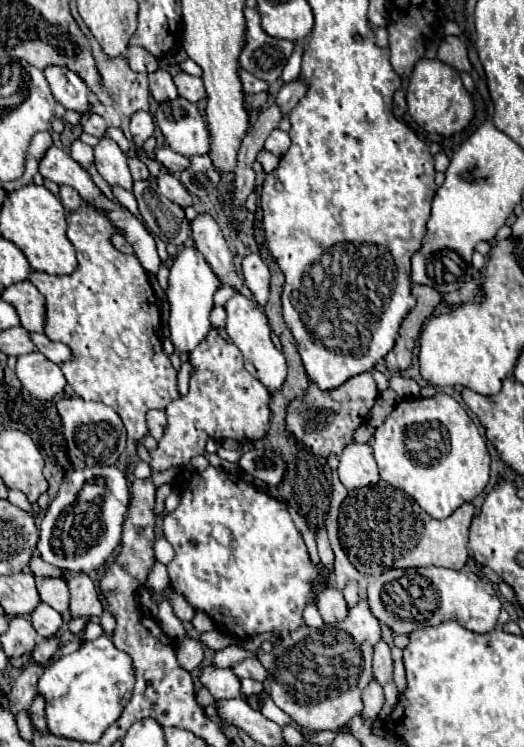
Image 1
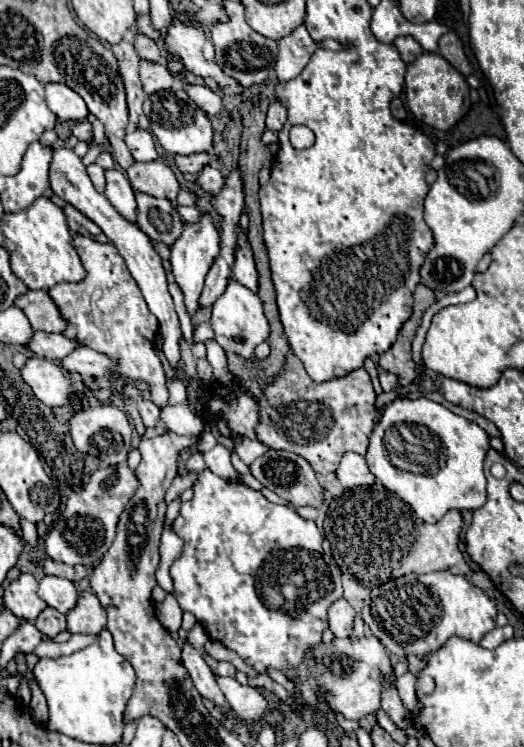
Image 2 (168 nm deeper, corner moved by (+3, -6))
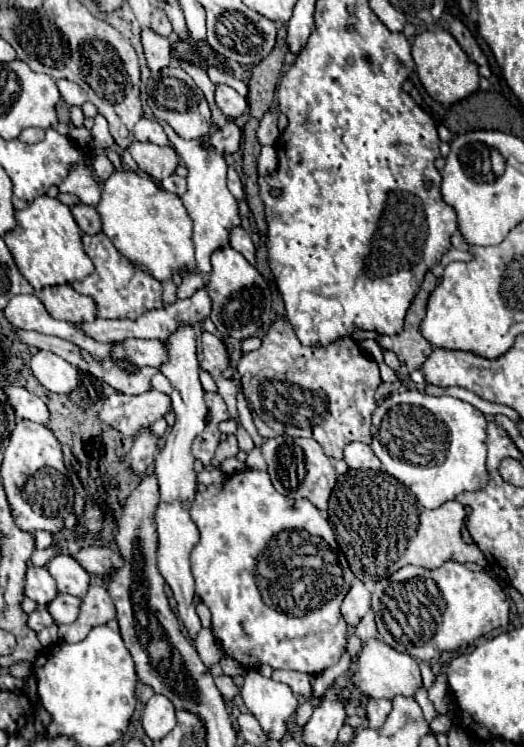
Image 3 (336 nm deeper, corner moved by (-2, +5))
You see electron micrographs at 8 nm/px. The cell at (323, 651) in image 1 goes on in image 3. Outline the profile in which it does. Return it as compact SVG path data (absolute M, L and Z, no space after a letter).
M371 639L363 647L359 657L355 659L355 665L357 665L357 675L353 677L353 685L367 697L385 697L385 699L393 699L397 695L413 697L415 691L423 687L419 663L411 655L399 653L391 649L387 643L377 639Z

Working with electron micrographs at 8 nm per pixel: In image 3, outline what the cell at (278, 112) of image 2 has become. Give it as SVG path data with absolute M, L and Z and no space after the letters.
M271 111L271 113L265 113L261 123L259 123L259 129L257 129L257 141L261 145L273 145L279 137L279 129L277 129L277 111Z

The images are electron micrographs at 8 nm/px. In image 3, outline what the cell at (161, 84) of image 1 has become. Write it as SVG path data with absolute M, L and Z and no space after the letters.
M143 27L141 41L143 41L145 59L147 59L151 73L157 73L169 65L169 59L171 59L171 39L169 37L159 37L159 33L155 33L153 29Z

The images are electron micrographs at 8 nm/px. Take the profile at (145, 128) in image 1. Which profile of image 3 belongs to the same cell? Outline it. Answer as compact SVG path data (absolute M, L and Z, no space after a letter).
M143 117L143 119L135 125L133 135L135 135L137 141L151 141L151 143L155 143L155 145L169 145L169 139L167 139L163 127L161 127L157 121L147 119L147 117Z

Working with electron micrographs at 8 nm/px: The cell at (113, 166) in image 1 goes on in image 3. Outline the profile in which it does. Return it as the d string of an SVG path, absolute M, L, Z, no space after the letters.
M135 171L113 173L103 181L101 201L95 209L101 217L103 233L139 271L149 273L161 283L169 281L173 273L187 275L195 271L191 219L187 209L179 195L163 191L151 177L141 177Z

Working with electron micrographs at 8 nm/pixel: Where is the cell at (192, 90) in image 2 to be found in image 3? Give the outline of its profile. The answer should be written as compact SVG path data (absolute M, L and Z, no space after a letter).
M217 85L215 91L215 99L219 109L229 117L229 119L237 119L241 115L245 115L249 111L249 103L245 97L241 97L235 89L231 89L229 85Z

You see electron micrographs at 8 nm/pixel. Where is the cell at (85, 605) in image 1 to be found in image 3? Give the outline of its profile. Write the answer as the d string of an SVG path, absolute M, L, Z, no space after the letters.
M91 585L87 595L83 597L81 613L77 621L69 625L59 625L59 639L67 643L77 643L97 625L107 625L111 619L115 619L115 605L107 593L105 587Z

